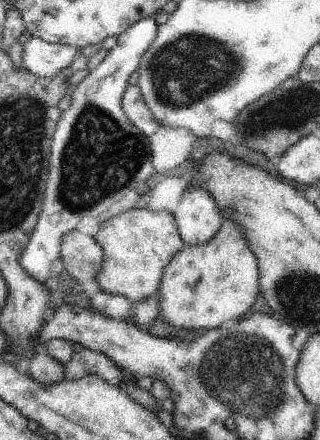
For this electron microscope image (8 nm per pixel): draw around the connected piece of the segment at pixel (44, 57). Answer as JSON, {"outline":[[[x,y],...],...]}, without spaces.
{"outline":[[[32,37],[23,45],[22,65],[38,77],[53,76],[70,66],[79,50],[76,46],[51,44]]]}

